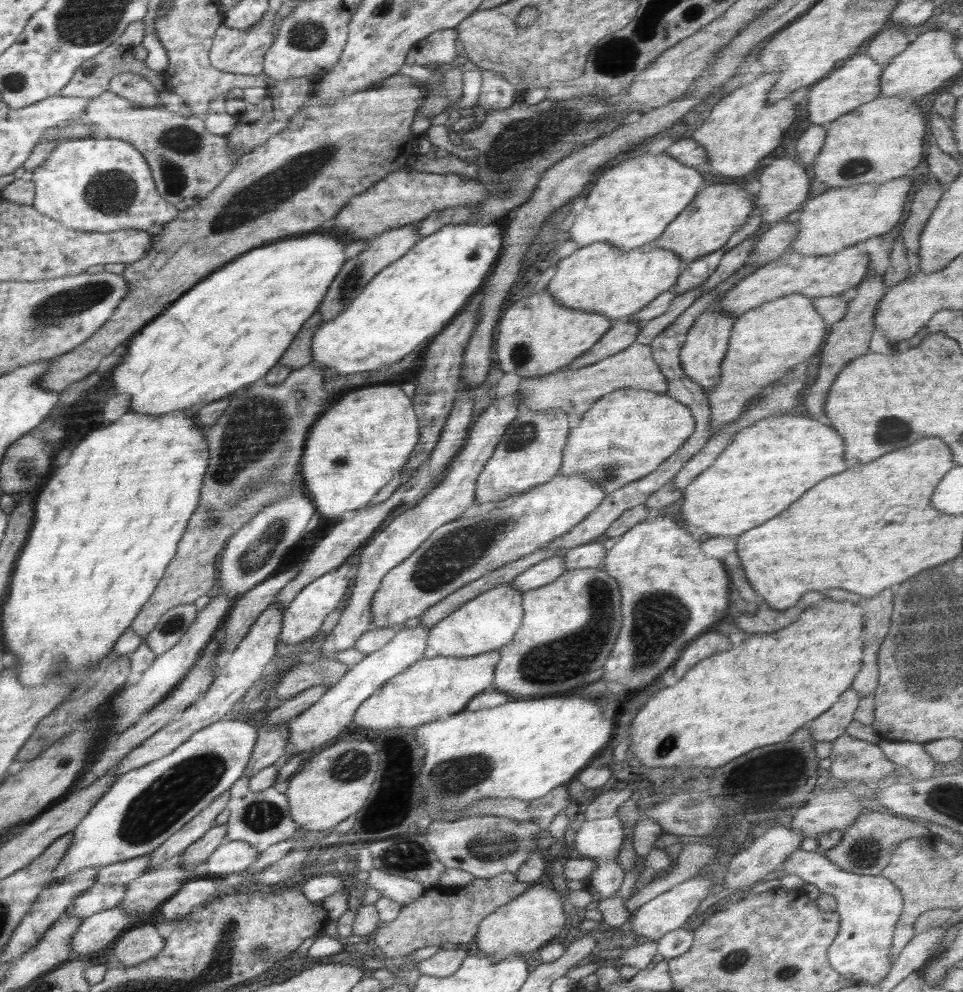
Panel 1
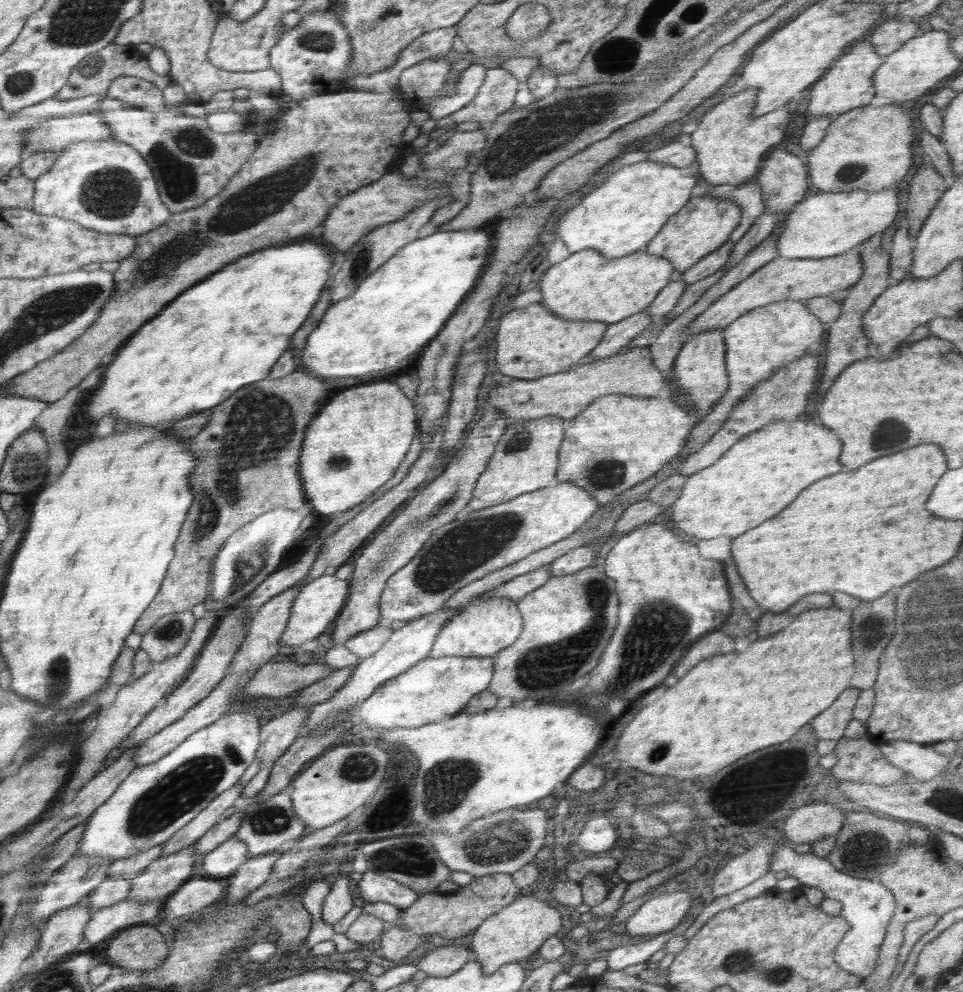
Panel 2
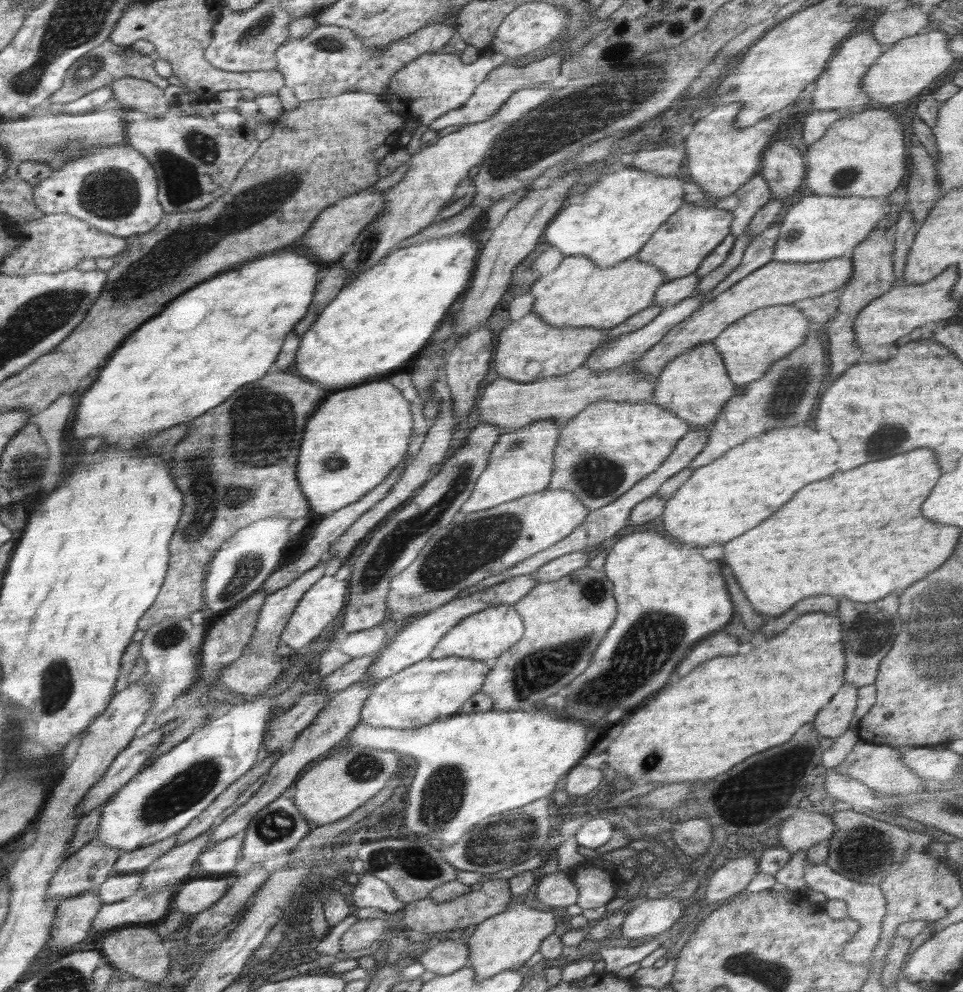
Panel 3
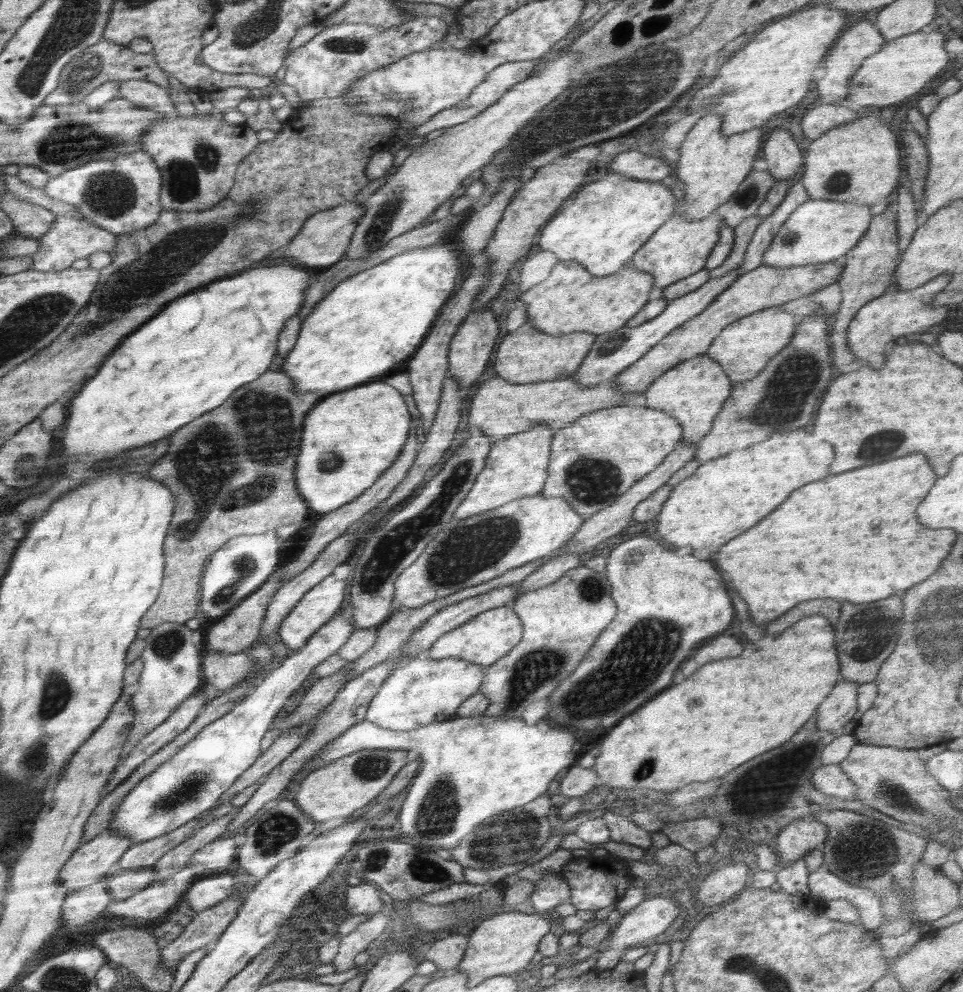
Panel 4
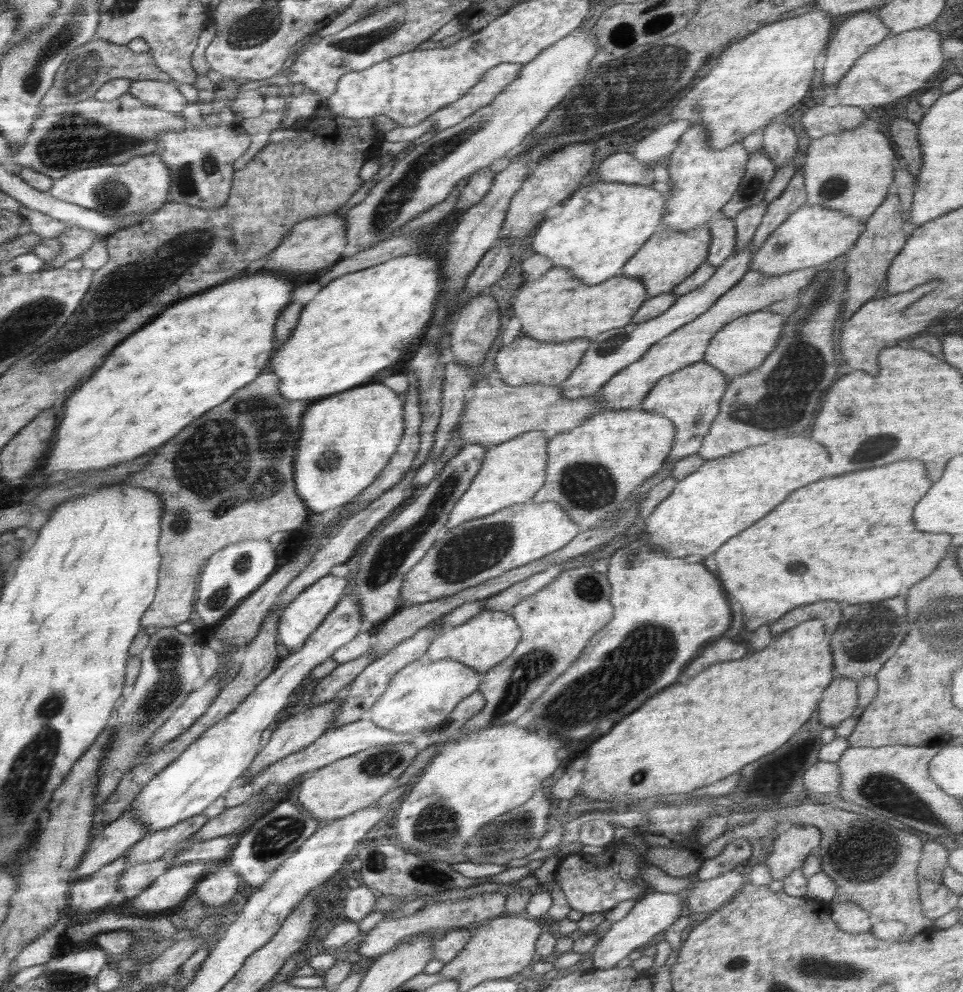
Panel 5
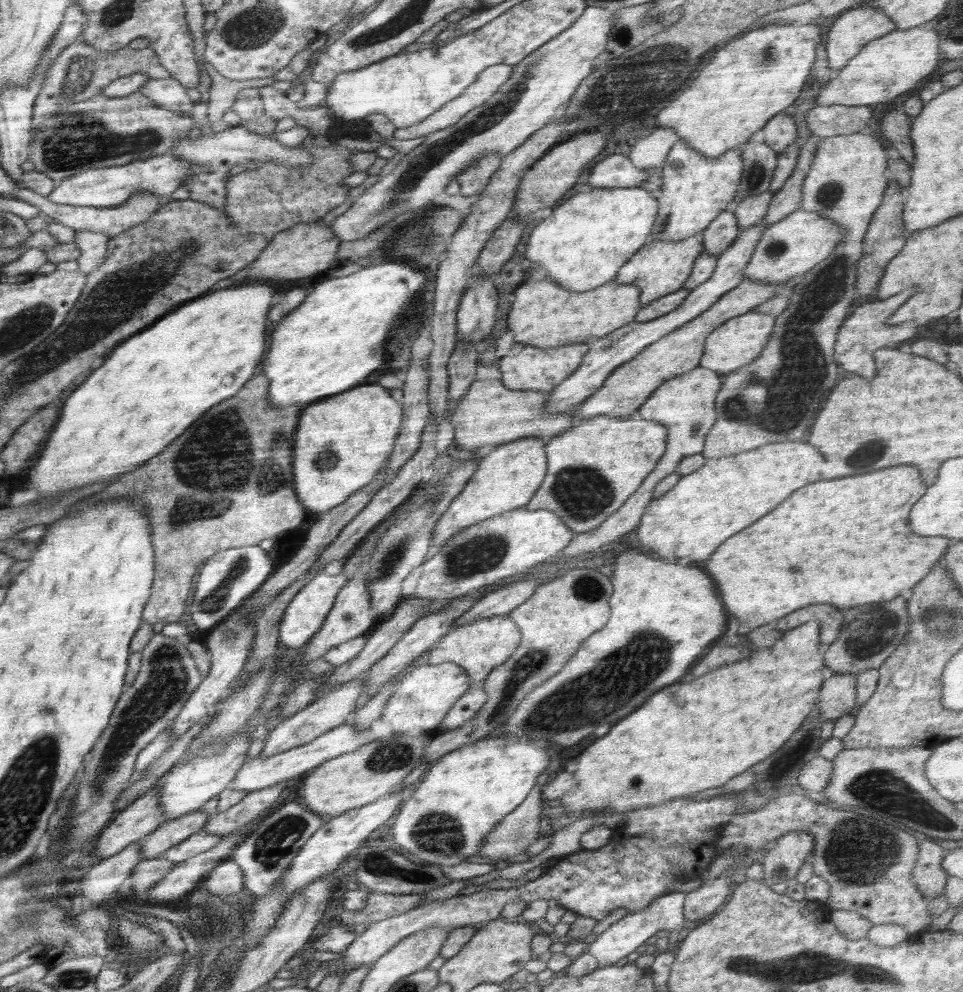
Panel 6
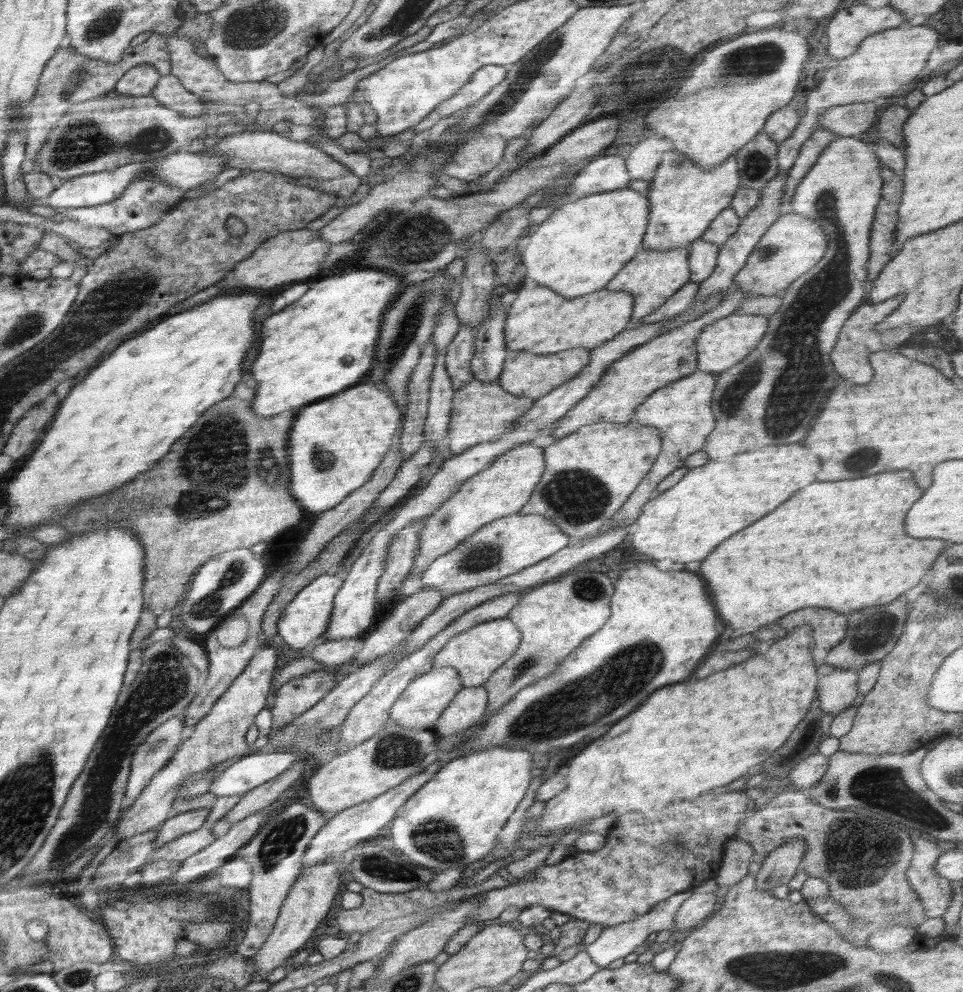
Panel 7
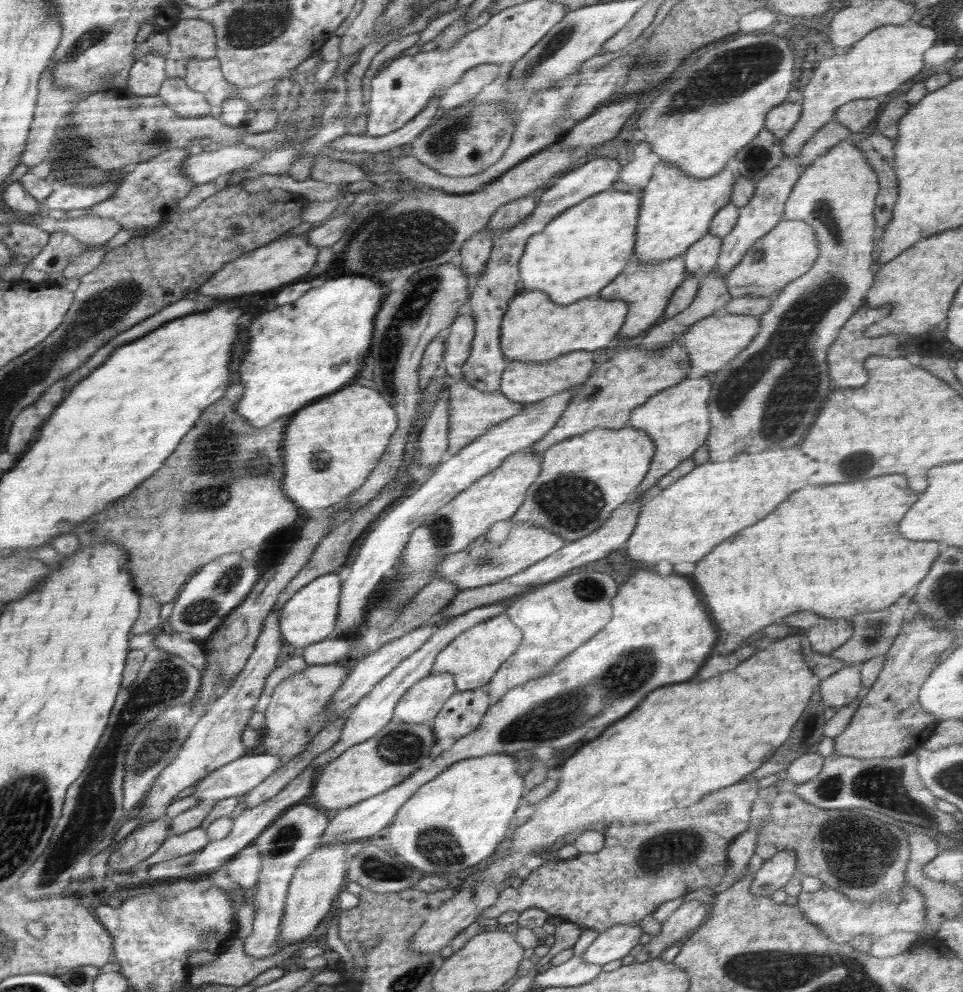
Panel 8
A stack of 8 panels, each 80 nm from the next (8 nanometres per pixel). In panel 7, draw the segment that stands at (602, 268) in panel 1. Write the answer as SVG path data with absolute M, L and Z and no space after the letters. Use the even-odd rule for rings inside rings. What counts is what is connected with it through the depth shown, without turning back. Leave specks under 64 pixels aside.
M521 284L516 293L518 297L506 314L505 325L503 328L505 344L508 351L526 351L536 355L556 355L556 353L571 348L582 347L592 348L602 346L605 342L612 340L620 331L627 328L630 324L634 299L631 292L625 290L600 290L577 296L576 298L564 298L547 286L541 284Z

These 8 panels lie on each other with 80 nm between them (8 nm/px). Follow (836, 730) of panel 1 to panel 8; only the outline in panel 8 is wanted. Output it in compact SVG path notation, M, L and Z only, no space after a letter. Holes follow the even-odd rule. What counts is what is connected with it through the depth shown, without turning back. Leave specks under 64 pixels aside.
M846 666L832 676L818 682L818 692L824 706L839 709L852 703L862 690L859 668Z

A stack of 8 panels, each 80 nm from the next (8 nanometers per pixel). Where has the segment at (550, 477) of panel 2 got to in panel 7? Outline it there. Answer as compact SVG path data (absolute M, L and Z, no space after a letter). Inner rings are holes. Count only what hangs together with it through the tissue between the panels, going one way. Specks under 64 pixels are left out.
M531 441L511 448L499 456L486 470L465 480L459 491L443 502L419 530L418 556L407 576L410 577L415 572L423 574L432 561L454 551L461 542L486 523L518 513L528 502L532 489L539 483L544 469L544 448L533 446Z

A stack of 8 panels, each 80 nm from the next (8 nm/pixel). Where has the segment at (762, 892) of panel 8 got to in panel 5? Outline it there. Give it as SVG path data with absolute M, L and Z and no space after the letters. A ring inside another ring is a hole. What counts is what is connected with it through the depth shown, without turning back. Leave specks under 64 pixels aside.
M794 824L776 835L772 853L764 860L773 880L784 880L789 872L801 868L809 855L817 851L821 840L822 833L811 824Z

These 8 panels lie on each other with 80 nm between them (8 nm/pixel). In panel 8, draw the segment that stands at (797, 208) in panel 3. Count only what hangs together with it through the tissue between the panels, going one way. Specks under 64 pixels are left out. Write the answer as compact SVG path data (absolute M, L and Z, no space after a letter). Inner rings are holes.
M782 219L770 232L756 240L740 262L727 274L725 285L733 297L768 297L773 300L792 280L810 270L818 256L815 230L803 220Z

